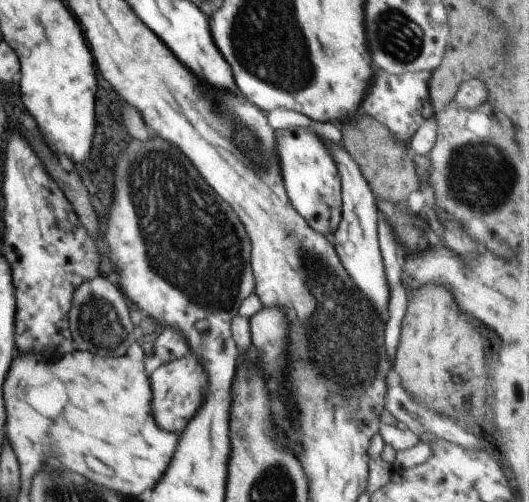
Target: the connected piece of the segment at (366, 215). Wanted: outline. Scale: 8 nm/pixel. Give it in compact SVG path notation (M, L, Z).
M323 138L323 142L333 155L342 180L342 217L335 235L335 250L341 258L347 274L357 284L357 288L373 302L375 310L381 318L387 318L387 302L389 302L389 284L385 278L383 258L377 241L377 213L375 196L368 182L362 175L359 165L353 157L342 148Z

